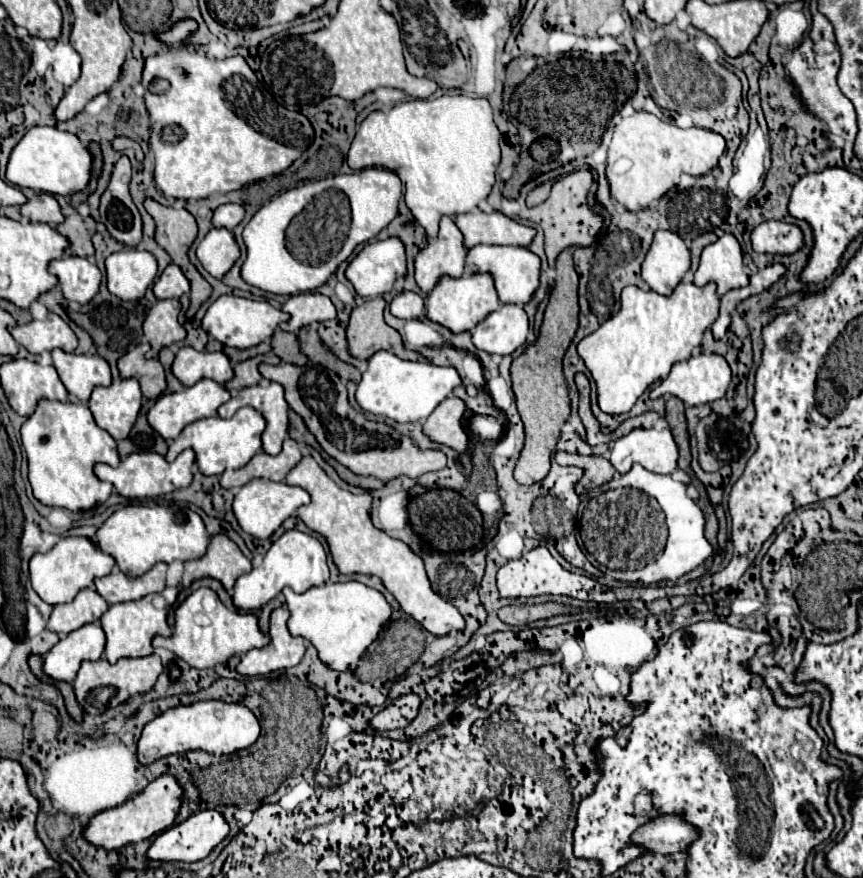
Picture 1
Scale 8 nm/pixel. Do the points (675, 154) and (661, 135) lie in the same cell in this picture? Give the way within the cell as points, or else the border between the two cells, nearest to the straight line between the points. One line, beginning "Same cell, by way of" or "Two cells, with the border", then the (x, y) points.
Same cell, by way of (672, 143)

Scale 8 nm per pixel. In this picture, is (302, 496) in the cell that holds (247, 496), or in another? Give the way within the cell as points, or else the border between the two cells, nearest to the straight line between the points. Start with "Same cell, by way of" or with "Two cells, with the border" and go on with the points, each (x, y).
Same cell, by way of (274, 494)

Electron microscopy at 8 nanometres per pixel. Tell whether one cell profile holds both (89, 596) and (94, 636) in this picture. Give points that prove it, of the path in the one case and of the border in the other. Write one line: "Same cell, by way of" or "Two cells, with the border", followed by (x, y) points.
Two cells, with the border (61, 636), (68, 635), (68, 633), (76, 631), (76, 629), (80, 629), (80, 627), (83, 627), (88, 623), (99, 621)

